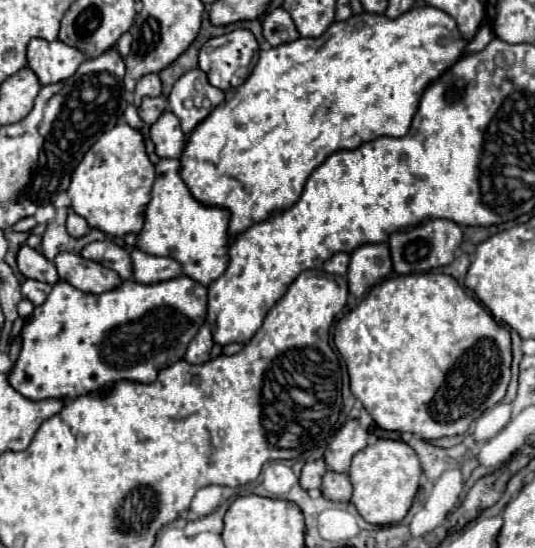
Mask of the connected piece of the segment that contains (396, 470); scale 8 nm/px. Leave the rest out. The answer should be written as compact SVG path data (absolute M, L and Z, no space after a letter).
M377 439L353 457L349 477L353 485L351 503L357 507L359 515L371 525L395 525L407 515L417 495L421 463L407 443Z

